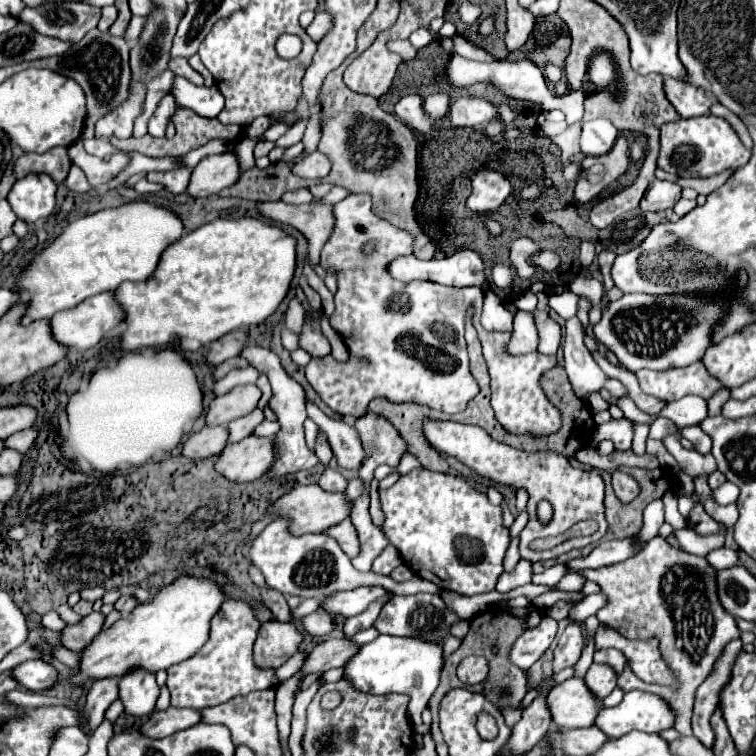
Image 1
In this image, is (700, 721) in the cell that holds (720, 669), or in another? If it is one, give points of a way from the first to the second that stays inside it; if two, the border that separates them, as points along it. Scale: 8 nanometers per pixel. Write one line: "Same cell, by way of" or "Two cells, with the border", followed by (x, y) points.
Same cell, by way of (711, 696)

